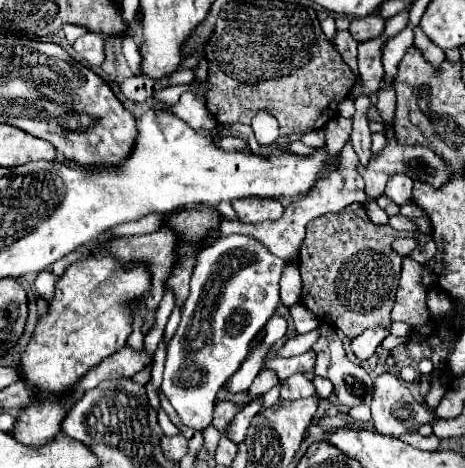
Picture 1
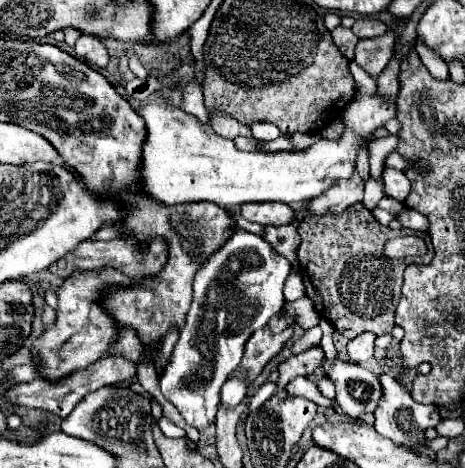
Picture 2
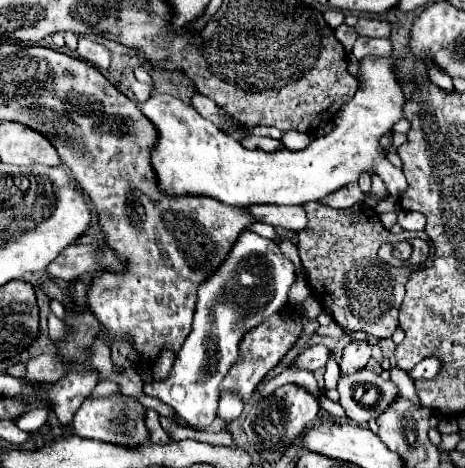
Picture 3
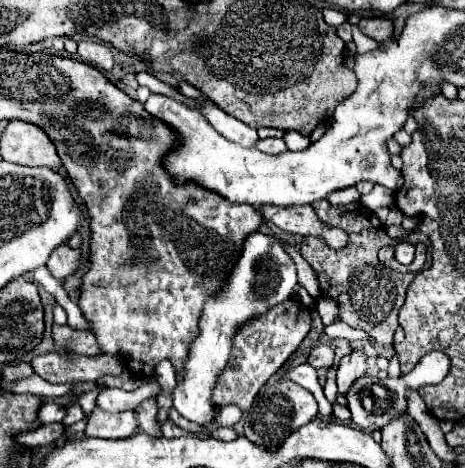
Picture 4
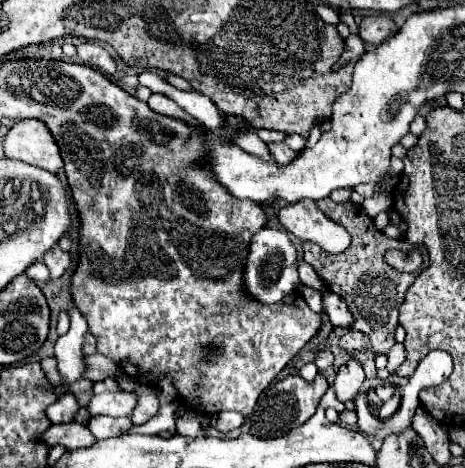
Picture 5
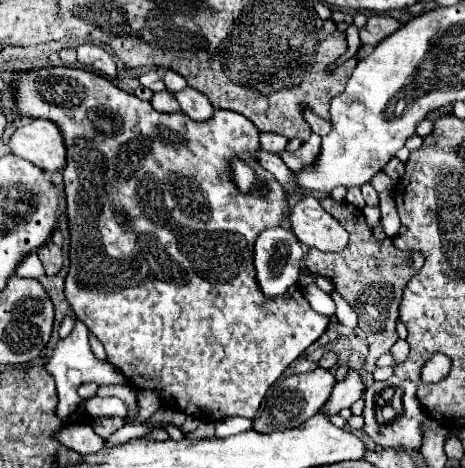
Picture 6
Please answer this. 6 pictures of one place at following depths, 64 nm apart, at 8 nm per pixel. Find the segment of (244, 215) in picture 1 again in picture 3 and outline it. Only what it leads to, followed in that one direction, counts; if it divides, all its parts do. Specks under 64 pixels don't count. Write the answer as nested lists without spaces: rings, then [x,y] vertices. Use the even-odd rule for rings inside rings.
[[[252,206],[248,208],[252,212],[252,216],[264,224],[270,224],[270,226],[280,226],[280,228],[286,228],[290,232],[302,232],[308,228],[308,216],[306,216],[306,210],[300,206]]]

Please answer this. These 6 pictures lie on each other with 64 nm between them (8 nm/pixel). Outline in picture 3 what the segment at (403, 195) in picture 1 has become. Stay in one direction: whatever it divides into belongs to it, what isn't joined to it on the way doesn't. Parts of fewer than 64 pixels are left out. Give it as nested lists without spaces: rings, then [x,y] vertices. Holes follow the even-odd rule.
[[[366,56],[360,60],[360,78],[362,84],[354,98],[346,104],[342,104],[340,112],[334,118],[334,128],[330,134],[320,136],[310,142],[308,148],[300,152],[292,150],[278,150],[278,152],[264,152],[264,150],[248,150],[244,148],[238,140],[232,140],[226,136],[222,130],[218,130],[210,120],[202,118],[194,106],[184,104],[182,100],[170,96],[170,94],[154,94],[150,96],[140,110],[156,124],[160,132],[160,140],[156,142],[156,148],[152,150],[152,164],[156,170],[156,176],[160,180],[160,186],[168,194],[198,194],[198,196],[210,196],[216,198],[224,204],[230,206],[254,206],[254,204],[306,204],[310,200],[322,200],[326,194],[358,182],[360,174],[378,174],[388,192],[392,196],[400,196],[404,192],[406,178],[402,170],[394,168],[388,158],[386,150],[380,146],[380,136],[392,132],[392,126],[404,118],[404,90],[396,74],[396,62],[398,56],[388,56],[388,58],[376,58],[376,56]]]

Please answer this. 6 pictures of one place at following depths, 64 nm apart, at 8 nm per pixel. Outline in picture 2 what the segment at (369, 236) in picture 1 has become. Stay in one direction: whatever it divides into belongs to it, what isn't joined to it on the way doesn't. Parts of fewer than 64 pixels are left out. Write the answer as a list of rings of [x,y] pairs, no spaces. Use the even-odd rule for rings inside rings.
[[[352,204],[352,208],[346,208],[340,214],[328,212],[328,214],[314,214],[308,212],[308,216],[300,224],[300,270],[306,286],[306,296],[314,300],[314,306],[322,318],[328,318],[334,328],[346,336],[356,338],[362,332],[372,332],[376,336],[390,334],[394,328],[394,312],[402,296],[402,278],[406,270],[406,262],[402,260],[390,260],[382,254],[382,248],[388,240],[398,236],[416,234],[414,230],[392,230],[388,226],[378,224],[374,214],[364,208],[364,204]]]

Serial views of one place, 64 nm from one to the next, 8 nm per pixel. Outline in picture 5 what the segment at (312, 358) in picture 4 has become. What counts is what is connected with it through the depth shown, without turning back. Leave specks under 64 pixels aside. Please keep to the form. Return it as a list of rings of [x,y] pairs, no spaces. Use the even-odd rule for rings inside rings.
[[[322,350],[322,352],[316,356],[316,360],[314,360],[314,364],[318,366],[320,372],[324,372],[326,368],[330,368],[332,362],[334,362],[334,354],[332,354],[330,350]]]

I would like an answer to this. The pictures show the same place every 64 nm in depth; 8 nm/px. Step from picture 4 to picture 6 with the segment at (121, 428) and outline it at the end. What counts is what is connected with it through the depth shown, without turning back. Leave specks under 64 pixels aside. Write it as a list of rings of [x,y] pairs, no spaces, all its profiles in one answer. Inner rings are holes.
[[[94,418],[94,420],[92,420],[92,428],[94,428],[96,434],[102,436],[102,438],[110,436],[112,432],[116,432],[118,428],[122,428],[124,424],[126,424],[124,418]]]

